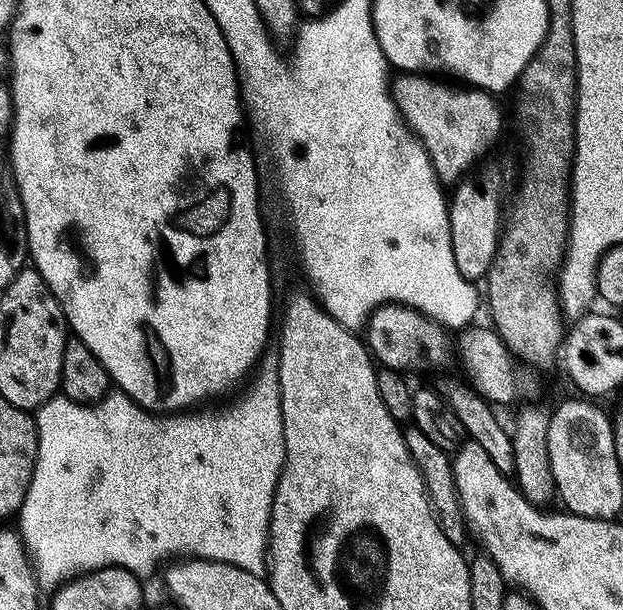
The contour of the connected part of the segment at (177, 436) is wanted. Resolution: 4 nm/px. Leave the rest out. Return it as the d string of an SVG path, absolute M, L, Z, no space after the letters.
M264 358L256 366L249 382L235 397L235 403L229 404L228 407L219 407L216 411L188 409L182 413L159 414L147 411L144 407L138 407L130 397L118 389L112 390L94 403L76 403L75 400L68 399L66 395L59 393L44 407L34 412L35 428L39 434L39 448L27 496L17 512L17 520L19 519L17 530L23 536L23 546L27 548L40 588L54 589L68 579L85 575L88 571L99 571L103 567L123 567L135 575L146 577L162 559L171 561L176 557L194 557L228 563L237 565L237 569L245 569L245 573L263 575L269 567L271 506L275 500L277 481L285 458L278 362L274 358Z

